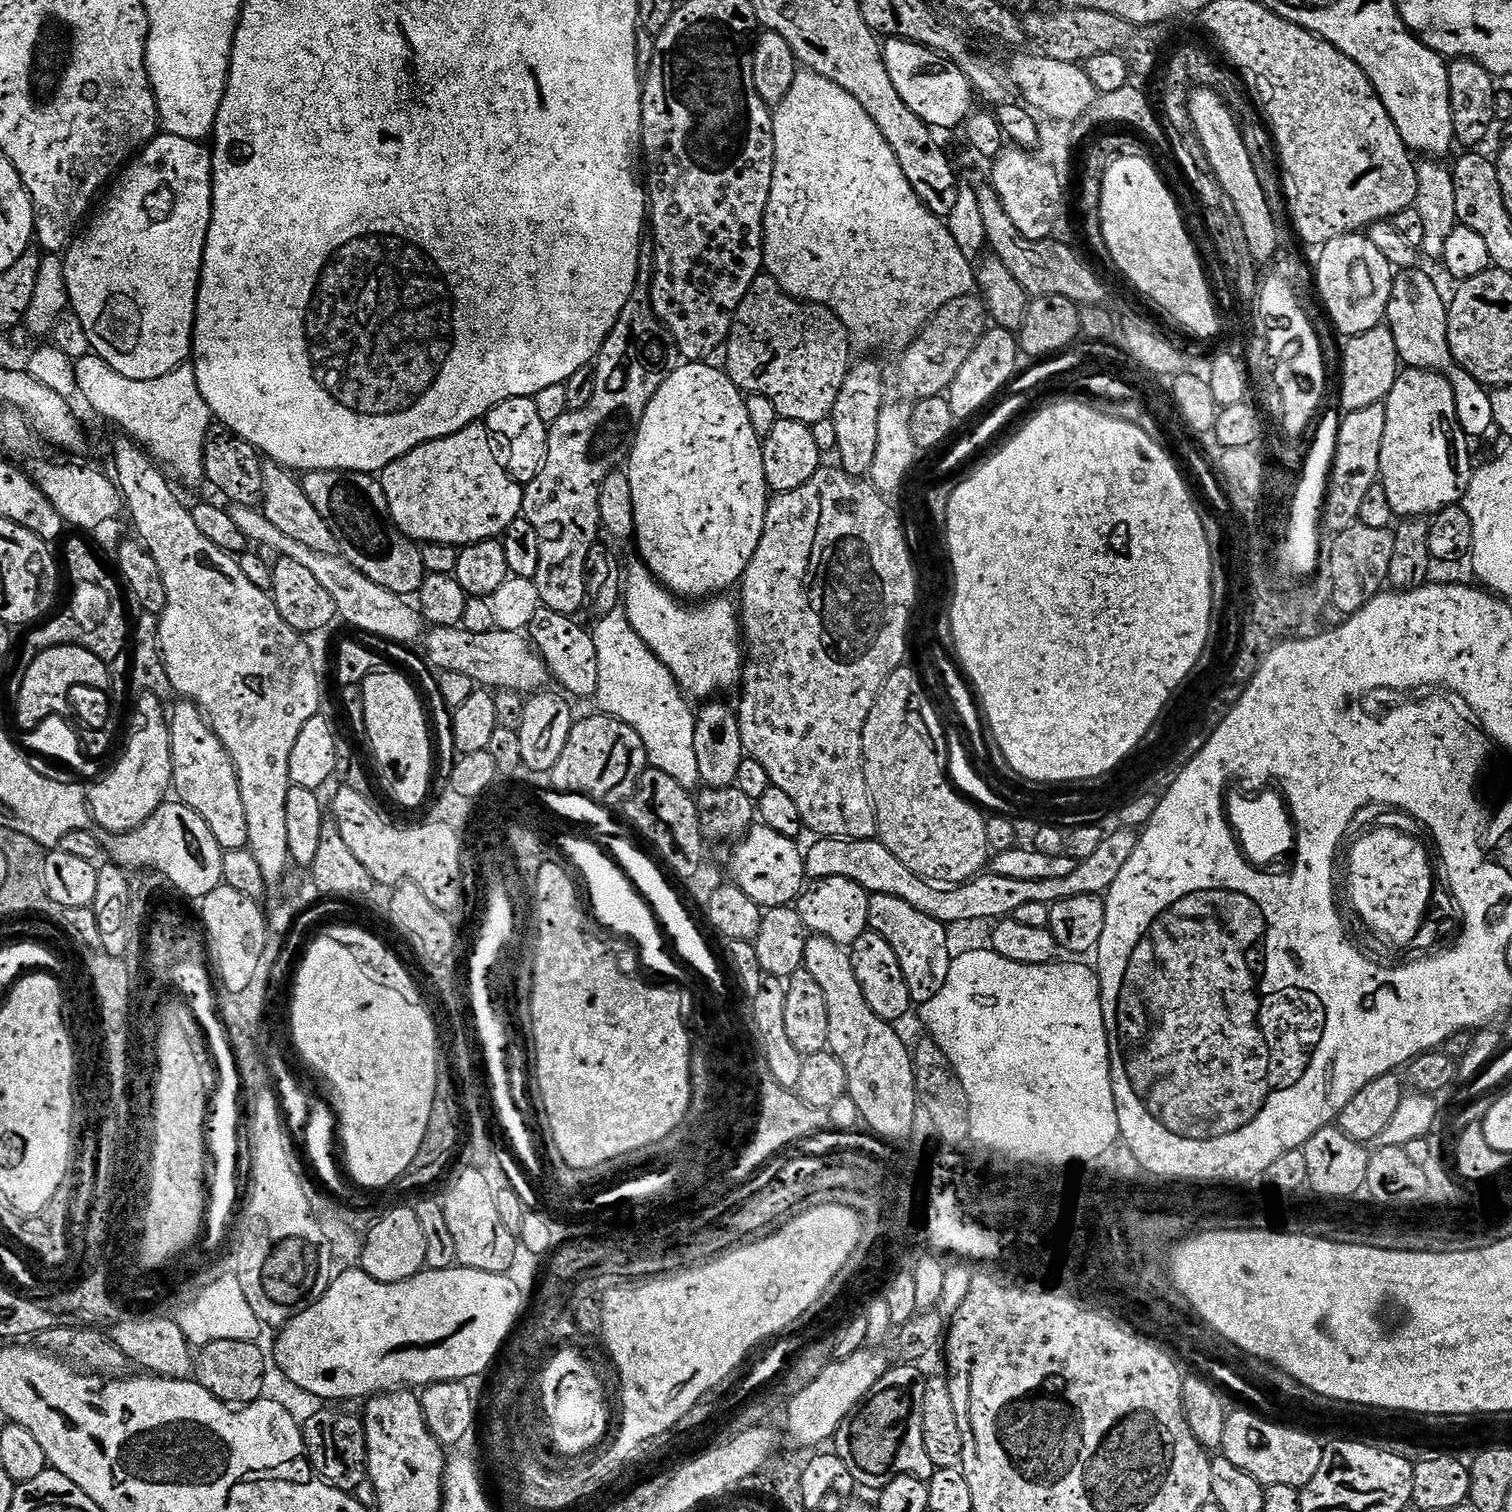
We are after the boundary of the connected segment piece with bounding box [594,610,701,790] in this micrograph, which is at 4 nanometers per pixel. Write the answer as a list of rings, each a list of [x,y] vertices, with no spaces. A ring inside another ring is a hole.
[[[623,611],[608,612],[596,624],[594,631],[596,645],[596,665],[598,666],[598,690],[595,703],[600,703],[599,711],[615,720],[629,724],[641,738],[644,739],[644,748],[653,769],[665,772],[674,782],[684,788],[695,789],[695,784],[701,783],[698,770],[698,754],[696,753],[696,730],[694,727],[694,712],[688,709],[685,693],[677,684],[670,670],[657,658],[647,642],[641,638],[636,629],[630,626],[628,617]]]

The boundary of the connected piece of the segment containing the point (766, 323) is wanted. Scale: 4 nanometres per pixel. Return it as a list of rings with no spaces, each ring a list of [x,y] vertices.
[[[767,274],[757,276],[752,284],[752,291],[740,304],[736,312],[736,321],[732,324],[732,332],[728,335],[726,371],[737,388],[755,390],[757,393],[768,396],[783,419],[800,420],[811,426],[833,415],[835,404],[839,400],[839,392],[847,382],[848,371],[854,361],[854,353],[852,354],[854,344],[850,339],[848,327],[844,325],[840,328],[844,321],[841,320],[836,324],[840,319],[839,316],[832,320],[836,315],[835,311],[828,316],[828,313],[833,310],[831,307],[827,307],[825,312],[816,312],[816,304],[802,302],[800,307],[796,308],[801,301],[794,298],[788,304],[792,297],[784,300],[788,295],[787,292],[783,291],[782,295],[776,296],[778,288],[772,288],[775,281],[773,276]]]

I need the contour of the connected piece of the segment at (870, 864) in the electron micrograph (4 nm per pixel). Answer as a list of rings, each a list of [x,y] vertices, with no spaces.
[[[820,838],[812,849],[807,849],[805,873],[811,879],[822,877],[850,878],[862,885],[870,894],[886,893],[891,895],[898,888],[898,882],[909,879],[910,873],[903,867],[892,851],[878,838],[858,840],[855,838]]]

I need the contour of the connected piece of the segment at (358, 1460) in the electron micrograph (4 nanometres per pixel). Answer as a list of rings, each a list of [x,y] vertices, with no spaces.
[[[316,1412],[313,1414],[313,1416],[311,1413],[311,1415],[304,1420],[302,1424],[302,1431],[304,1433],[304,1451],[306,1453],[307,1463],[312,1463],[313,1470],[316,1471],[317,1474],[329,1484],[329,1486],[327,1485],[329,1489],[335,1490],[336,1492],[347,1492],[352,1494],[357,1491],[355,1488],[358,1487],[360,1483],[365,1483],[368,1475],[368,1447],[364,1441],[364,1425],[359,1419],[357,1419],[357,1417],[355,1420],[355,1418],[352,1416],[339,1416],[339,1414],[336,1412]]]

